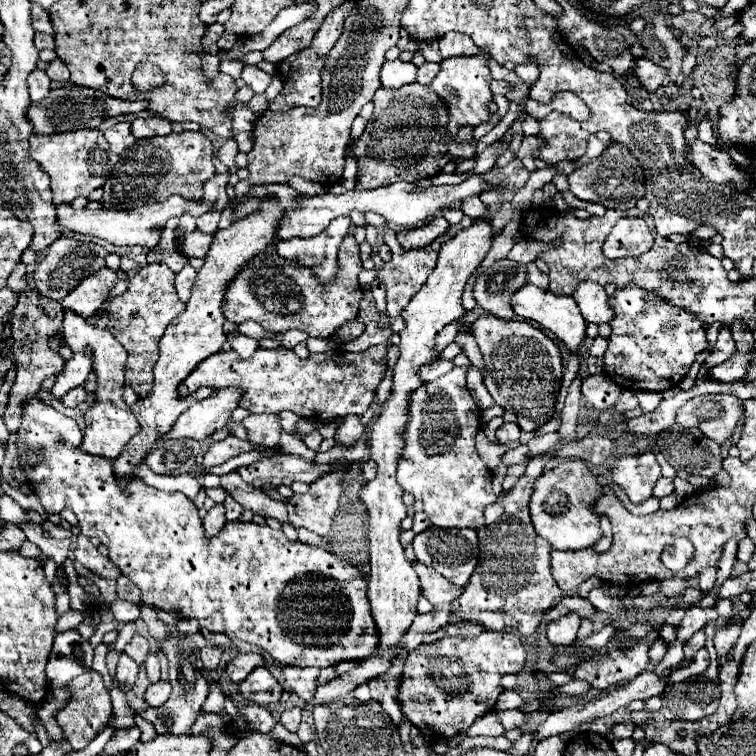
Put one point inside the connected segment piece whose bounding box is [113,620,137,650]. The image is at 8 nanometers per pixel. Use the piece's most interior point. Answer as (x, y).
(126, 633)

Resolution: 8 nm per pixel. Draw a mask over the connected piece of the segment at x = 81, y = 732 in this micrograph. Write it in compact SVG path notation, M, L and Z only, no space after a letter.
M89 670L83 676L77 676L65 688L69 692L69 700L63 708L57 710L55 718L57 718L57 724L61 726L61 730L65 732L67 740L71 742L73 750L83 750L107 726L107 722L113 714L109 690L105 688L101 674L95 672L95 670Z

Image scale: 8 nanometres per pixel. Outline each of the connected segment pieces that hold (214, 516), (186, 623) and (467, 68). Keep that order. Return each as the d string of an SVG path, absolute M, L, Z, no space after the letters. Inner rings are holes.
M215 504L203 518L203 528L205 528L205 536L213 538L217 536L217 532L225 526L225 508L223 504Z
M180 618L176 625L184 634L194 634L200 630L198 622L193 618Z
M457 56L441 62L441 70L433 78L431 90L445 102L449 110L449 122L445 132L451 138L455 138L463 126L477 128L479 124L485 124L493 118L493 112L489 110L489 104L493 102L489 82L491 82L491 74L487 68L487 60L481 56Z

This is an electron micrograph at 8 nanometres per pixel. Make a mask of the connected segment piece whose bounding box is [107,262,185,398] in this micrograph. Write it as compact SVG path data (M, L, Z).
M159 262L143 266L137 276L129 280L127 292L109 300L107 312L111 316L111 324L107 326L107 330L111 330L113 336L129 352L129 360L125 366L125 384L131 386L139 398L145 398L151 392L153 366L159 356L157 344L169 322L181 312L185 312L185 304L175 292L175 274Z

